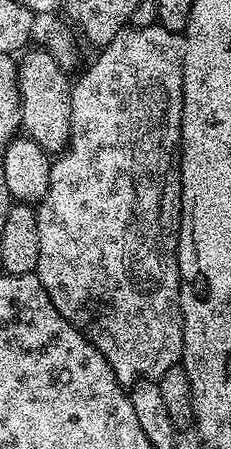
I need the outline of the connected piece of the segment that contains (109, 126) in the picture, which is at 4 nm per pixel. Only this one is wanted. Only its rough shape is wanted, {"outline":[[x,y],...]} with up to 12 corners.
{"outline":[[181,33],[73,82],[36,275],[124,387],[182,355]]}

